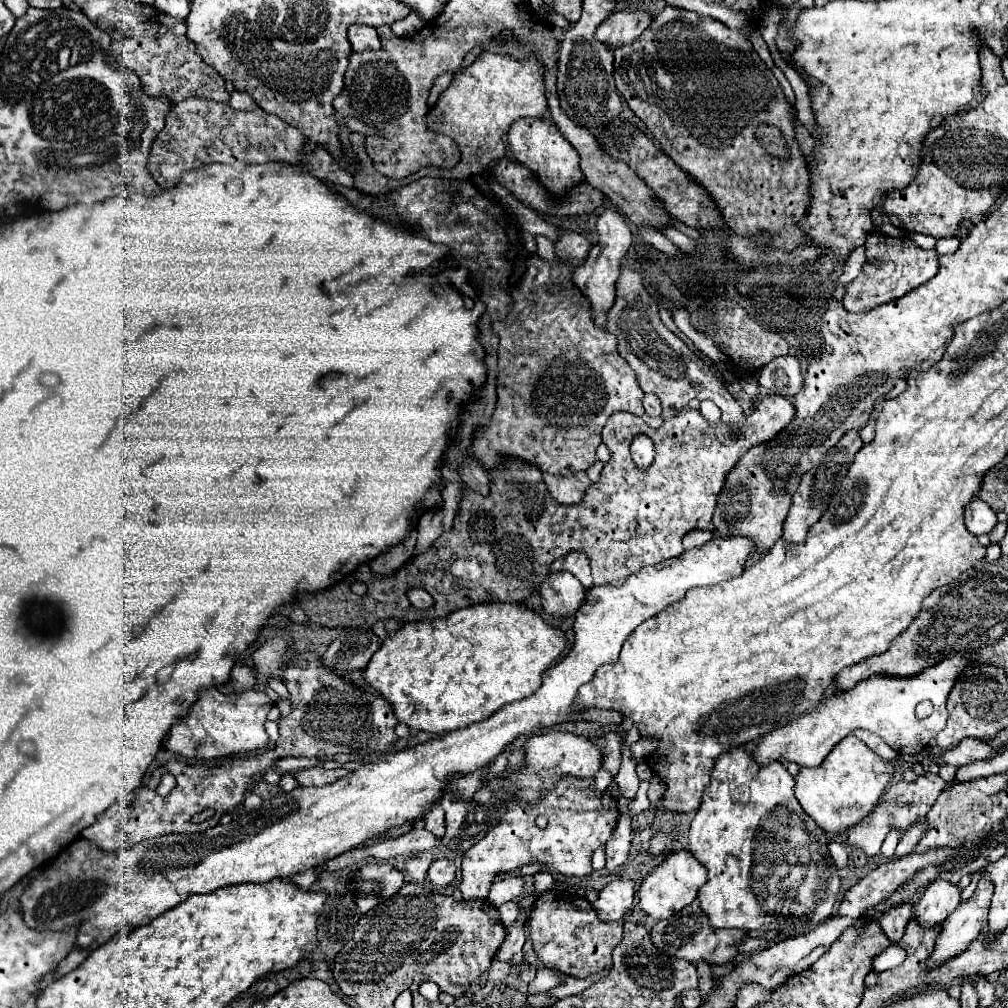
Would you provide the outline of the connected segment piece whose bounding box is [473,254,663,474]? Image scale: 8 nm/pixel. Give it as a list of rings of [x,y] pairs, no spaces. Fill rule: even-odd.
[[[537,254],[529,256],[527,260],[527,272],[521,278],[519,284],[515,284],[511,288],[511,310],[507,314],[505,320],[501,322],[493,322],[493,332],[499,336],[499,372],[497,372],[497,408],[491,416],[491,424],[485,428],[477,428],[475,432],[475,442],[473,442],[473,454],[475,458],[481,460],[483,468],[493,468],[497,464],[497,458],[501,456],[517,456],[521,460],[527,460],[535,466],[539,466],[543,472],[549,474],[573,474],[573,470],[587,470],[595,460],[597,460],[597,446],[601,444],[601,430],[605,426],[605,422],[609,420],[609,416],[613,412],[631,412],[635,416],[641,416],[651,428],[659,428],[663,424],[661,418],[651,418],[645,414],[641,402],[643,402],[643,390],[637,384],[635,372],[631,370],[631,366],[619,356],[617,352],[617,338],[613,334],[609,334],[605,328],[597,326],[593,322],[593,310],[589,306],[589,300],[581,294],[581,290],[577,290],[577,286],[573,284],[573,268],[569,262],[547,262],[545,258],[539,258]]]

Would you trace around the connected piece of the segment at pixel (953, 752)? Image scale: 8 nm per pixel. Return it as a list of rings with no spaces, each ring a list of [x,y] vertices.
[[[967,738],[963,742],[959,742],[955,748],[949,748],[945,752],[941,752],[941,760],[943,762],[949,762],[953,766],[963,766],[963,764],[969,764],[971,760],[977,760],[977,758],[989,758],[993,752],[991,752],[991,746],[983,740],[973,740],[973,738]]]

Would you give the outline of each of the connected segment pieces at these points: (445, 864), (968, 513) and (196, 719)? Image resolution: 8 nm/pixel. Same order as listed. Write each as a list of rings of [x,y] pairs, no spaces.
[[[447,858],[435,860],[429,868],[429,880],[437,886],[447,886],[455,880],[455,870],[457,868],[455,868],[453,860],[447,860]]]
[[[977,496],[971,500],[969,506],[965,506],[963,518],[965,518],[965,526],[971,534],[987,534],[997,524],[995,512]]]
[[[215,686],[203,688],[199,698],[189,708],[189,714],[181,718],[179,724],[173,724],[167,738],[167,748],[175,754],[189,758],[219,758],[229,754],[247,754],[267,746],[269,736],[265,732],[267,712],[273,702],[265,692],[243,690],[239,694],[221,694]]]

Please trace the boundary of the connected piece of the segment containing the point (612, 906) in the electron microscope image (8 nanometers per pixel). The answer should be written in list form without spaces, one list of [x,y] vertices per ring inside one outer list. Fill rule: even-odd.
[[[615,880],[599,892],[593,910],[601,920],[621,920],[635,900],[635,884],[631,880]]]

